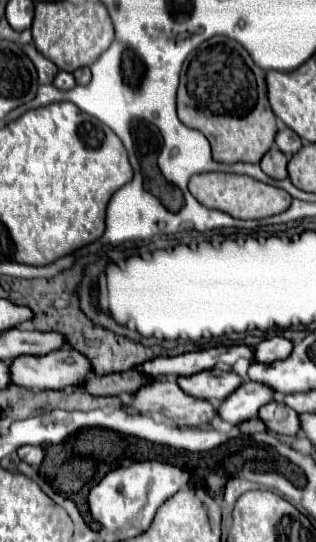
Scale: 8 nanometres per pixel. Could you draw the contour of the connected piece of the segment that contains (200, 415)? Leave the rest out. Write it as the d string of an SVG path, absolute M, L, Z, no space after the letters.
M154 379L146 385L142 385L132 399L126 403L126 407L134 409L134 413L162 413L170 419L174 419L176 425L188 425L198 427L216 417L216 407L210 401L194 399L186 395L176 379Z

